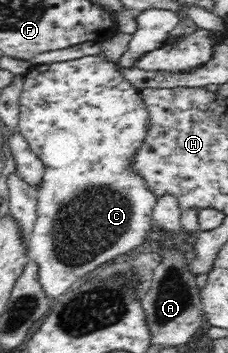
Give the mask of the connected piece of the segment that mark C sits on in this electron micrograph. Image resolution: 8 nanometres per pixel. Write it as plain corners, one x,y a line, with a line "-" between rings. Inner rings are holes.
101,55
78,57
72,60
60,61
50,64
35,64
24,77
24,87
20,95
19,132
29,143
31,150
44,164
44,177
42,183
36,187
37,192
37,219
29,236
27,254
38,267
38,280
44,288
48,298
56,298
74,287
86,273
92,273
97,267
110,262
134,247
138,247
150,236
154,226
152,224
152,209
156,206
158,198
152,194
145,181
131,169
133,155
137,153
146,137
149,124
149,113
141,98
140,90
136,89
127,79
124,79
122,68
118,62
110,62

